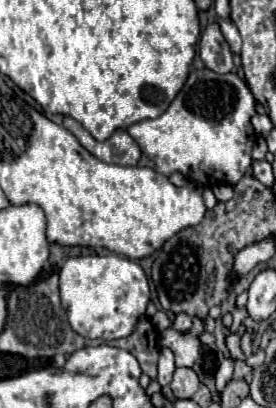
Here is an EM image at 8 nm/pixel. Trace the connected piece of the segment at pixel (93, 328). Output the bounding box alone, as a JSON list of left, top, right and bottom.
[60,256,150,340]

